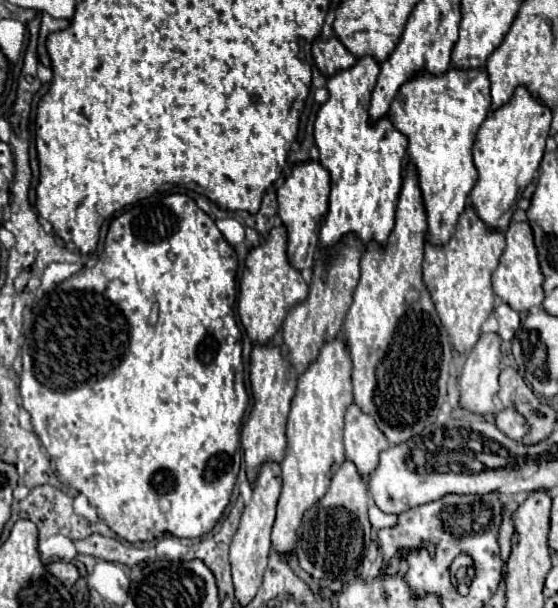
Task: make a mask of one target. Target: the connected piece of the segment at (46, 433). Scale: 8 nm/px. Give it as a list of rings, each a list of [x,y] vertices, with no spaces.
[[[172,193],[164,197],[148,197],[126,209],[110,223],[104,241],[104,253],[92,269],[82,269],[54,291],[46,293],[42,301],[32,307],[32,317],[24,329],[22,345],[22,375],[20,395],[24,409],[32,415],[34,433],[40,437],[50,459],[56,461],[60,479],[84,493],[98,509],[98,517],[122,539],[130,543],[158,539],[162,535],[174,537],[200,537],[212,531],[226,505],[230,503],[232,489],[240,471],[240,425],[248,405],[248,393],[244,387],[242,343],[240,329],[234,319],[234,269],[236,253],[226,243],[216,223],[184,193]]]

